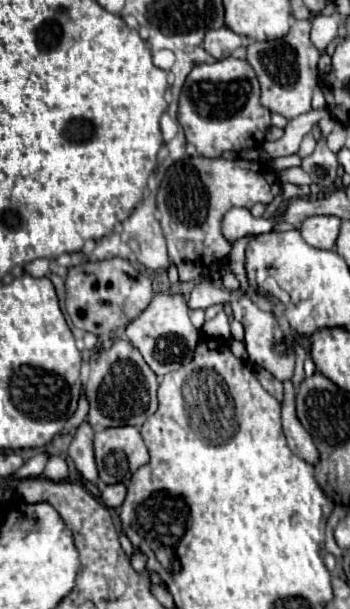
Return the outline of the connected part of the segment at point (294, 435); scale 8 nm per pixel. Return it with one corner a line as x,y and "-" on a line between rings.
291,381
283,383
285,387
285,401
283,401
283,431
287,437
287,443
291,447
291,451
295,455
299,455
301,459
305,459
309,465
315,465
319,455
317,455
317,447
311,441
311,435
303,429
303,425
299,423
299,419
295,417
295,391

